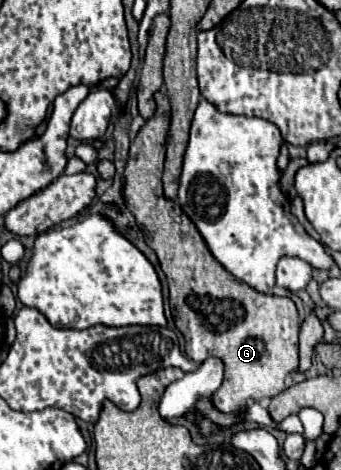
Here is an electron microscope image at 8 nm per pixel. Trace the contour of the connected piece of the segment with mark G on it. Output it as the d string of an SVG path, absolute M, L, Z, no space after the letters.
M163 92L155 94L155 102L155 116L145 122L137 138L131 142L123 186L125 204L135 216L141 232L149 236L147 244L155 250L161 270L167 276L171 304L177 312L177 328L183 332L187 342L185 354L195 362L203 362L209 356L223 360L225 376L221 386L213 392L211 402L221 412L237 412L261 398L271 398L283 392L285 378L297 370L297 308L289 298L259 294L245 282L233 278L213 258L195 224L181 212L181 206L161 194L161 170L171 106Z

